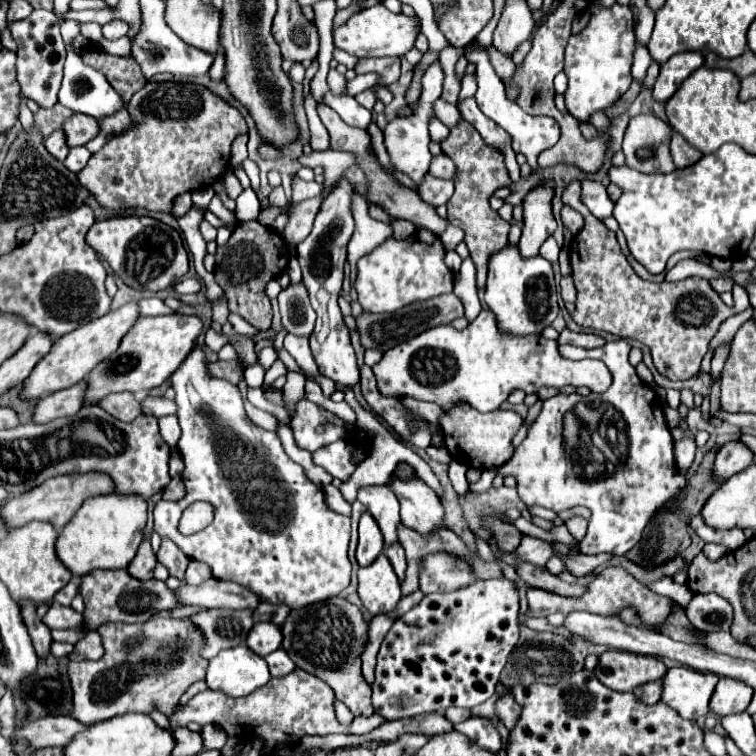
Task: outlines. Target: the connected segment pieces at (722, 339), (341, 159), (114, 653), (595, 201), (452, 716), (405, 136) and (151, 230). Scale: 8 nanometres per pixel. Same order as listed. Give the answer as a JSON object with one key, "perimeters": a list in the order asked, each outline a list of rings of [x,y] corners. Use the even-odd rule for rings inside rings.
{"perimeters":[[[[753,307],[741,311],[741,313],[737,313],[737,315],[733,315],[733,317],[729,317],[725,323],[721,323],[717,335],[711,339],[711,345],[709,345],[711,351],[715,351],[717,347],[729,343],[729,341],[733,339],[733,335],[737,333],[737,329],[739,329],[747,319],[751,319],[751,317],[753,317]]],[[[315,151],[311,155],[303,155],[301,157],[303,165],[321,165],[323,167],[323,187],[331,187],[349,167],[357,165],[357,157],[353,153],[345,153],[345,151]]],[[[149,619],[145,623],[105,623],[99,627],[99,635],[103,639],[103,657],[97,661],[79,661],[79,663],[69,663],[67,667],[67,675],[73,687],[73,709],[71,709],[71,717],[77,719],[83,725],[91,725],[91,723],[99,723],[99,721],[107,721],[111,717],[123,715],[123,713],[151,713],[153,709],[161,711],[167,719],[169,715],[173,715],[181,695],[197,681],[205,679],[205,671],[207,671],[207,661],[205,659],[197,659],[197,647],[201,647],[201,635],[197,635],[197,631],[193,631],[191,627],[185,627],[183,619]],[[141,635],[141,639],[157,639],[157,647],[149,647],[149,643],[145,643],[145,647],[141,647],[141,651],[133,651],[133,655],[129,655],[129,659],[125,659],[125,655],[121,655],[121,643],[125,643],[127,637],[137,637]]],[[[583,179],[581,181],[581,201],[585,203],[585,207],[597,217],[597,219],[603,219],[603,217],[609,217],[613,213],[613,201],[609,199],[607,191],[605,191],[605,185],[599,183],[599,181],[593,181],[593,179]]],[[[449,707],[449,709],[445,711],[445,717],[455,725],[455,723],[465,721],[465,719],[469,717],[469,713],[467,713],[467,709],[461,709],[461,707]]],[[[435,63],[423,75],[423,93],[419,97],[415,115],[409,117],[409,119],[393,119],[393,121],[389,121],[389,125],[383,131],[385,147],[387,147],[389,155],[391,155],[393,165],[397,167],[397,171],[409,175],[415,183],[421,183],[421,179],[427,175],[429,163],[431,163],[431,157],[433,157],[429,153],[429,131],[427,131],[427,127],[429,127],[429,121],[435,117],[433,103],[441,95],[441,85],[443,85],[443,71],[441,71],[441,65]]],[[[113,217],[93,223],[87,243],[111,265],[113,273],[137,291],[163,291],[189,271],[181,235],[153,217]]]]}

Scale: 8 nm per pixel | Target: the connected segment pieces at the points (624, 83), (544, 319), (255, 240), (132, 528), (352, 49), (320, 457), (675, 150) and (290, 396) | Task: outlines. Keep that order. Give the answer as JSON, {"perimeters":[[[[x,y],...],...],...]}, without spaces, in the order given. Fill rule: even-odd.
{"perimeters":[[[[591,3],[591,21],[589,25],[577,33],[571,35],[567,49],[565,49],[565,75],[569,79],[569,87],[565,91],[565,105],[567,111],[579,121],[579,123],[589,123],[589,117],[597,111],[605,113],[609,107],[613,107],[621,95],[629,89],[631,85],[631,63],[633,63],[633,51],[635,51],[635,17],[629,5],[619,5],[615,3],[613,7],[603,7],[599,3]]],[[[507,245],[505,251],[499,251],[489,259],[489,275],[485,287],[485,303],[495,313],[497,329],[507,335],[541,335],[559,315],[555,275],[549,261],[543,257],[521,259],[517,247]]],[[[257,221],[237,223],[229,243],[219,247],[215,253],[217,271],[215,281],[223,287],[229,299],[229,311],[239,313],[247,323],[251,323],[259,331],[267,331],[271,327],[271,301],[265,295],[265,287],[271,279],[277,279],[289,263],[289,247],[281,235],[271,231],[269,227],[259,225]]],[[[109,493],[91,497],[63,527],[57,539],[57,555],[65,567],[81,577],[95,569],[127,569],[135,557],[147,523],[147,501],[141,495]]],[[[375,5],[369,9],[359,11],[357,15],[351,15],[347,23],[337,27],[333,31],[333,45],[335,49],[347,51],[355,57],[401,57],[409,49],[413,49],[413,43],[419,35],[419,19],[407,17],[407,15],[395,15],[385,5]]],[[[337,441],[327,447],[321,447],[319,451],[313,453],[313,463],[323,467],[333,477],[347,481],[349,473],[355,471],[353,461],[349,459],[349,447],[351,447],[351,443],[347,443],[347,441]]],[[[673,131],[673,139],[671,139],[671,155],[673,155],[673,161],[675,161],[675,167],[677,169],[683,169],[683,167],[691,167],[695,165],[703,153],[699,149],[695,149],[693,145],[689,145],[679,133]]],[[[287,372],[283,393],[284,400],[287,404],[287,411],[292,418],[295,413],[297,403],[305,395],[305,377],[296,372]]]]}

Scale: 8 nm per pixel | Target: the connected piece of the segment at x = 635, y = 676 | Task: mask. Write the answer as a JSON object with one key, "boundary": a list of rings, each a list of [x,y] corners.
{"boundary":[[[607,651],[599,655],[595,677],[613,691],[633,691],[635,687],[661,679],[667,673],[663,661],[627,651]]]}

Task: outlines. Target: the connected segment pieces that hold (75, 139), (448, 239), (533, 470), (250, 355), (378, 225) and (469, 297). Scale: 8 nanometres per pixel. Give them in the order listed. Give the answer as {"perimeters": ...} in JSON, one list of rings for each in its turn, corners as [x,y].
{"perimeters":[[[[81,113],[71,115],[63,123],[63,131],[65,131],[67,147],[85,145],[89,139],[93,139],[93,135],[97,135],[97,119],[89,119],[89,115],[81,115]]],[[[447,225],[447,229],[439,237],[441,237],[441,243],[445,245],[445,249],[455,249],[455,245],[459,241],[463,241],[463,231],[453,225]]],[[[615,339],[599,349],[559,345],[559,351],[581,355],[581,359],[599,359],[611,369],[611,387],[601,395],[589,395],[589,399],[601,399],[601,403],[617,407],[617,413],[625,421],[627,455],[623,461],[601,461],[601,473],[589,473],[589,465],[575,459],[573,447],[563,433],[565,411],[581,403],[581,395],[557,395],[543,401],[539,417],[529,427],[527,437],[517,447],[511,461],[499,469],[499,475],[517,477],[517,491],[527,507],[539,505],[555,513],[575,505],[591,509],[586,535],[578,546],[581,553],[625,555],[625,551],[637,545],[651,517],[687,486],[687,479],[679,475],[675,465],[673,437],[661,409],[661,399],[655,389],[637,377],[635,367],[627,359],[631,351],[629,343],[625,339]]],[[[237,335],[237,341],[233,341],[233,347],[235,347],[235,351],[247,361],[247,365],[257,363],[257,355],[255,355],[255,345],[253,345],[253,341]]],[[[357,193],[353,199],[353,217],[355,217],[355,233],[349,241],[349,261],[350,273],[350,299],[357,300],[357,292],[354,288],[354,281],[357,275],[356,263],[365,257],[367,253],[371,253],[375,247],[381,245],[381,241],[387,241],[393,235],[391,225],[385,225],[381,221],[375,221],[369,215],[369,203]]],[[[469,257],[463,259],[459,279],[455,281],[453,293],[461,299],[461,303],[465,307],[465,317],[469,321],[473,321],[481,311],[481,303],[479,303],[477,287],[475,287],[475,265],[473,265],[473,261]]]]}

